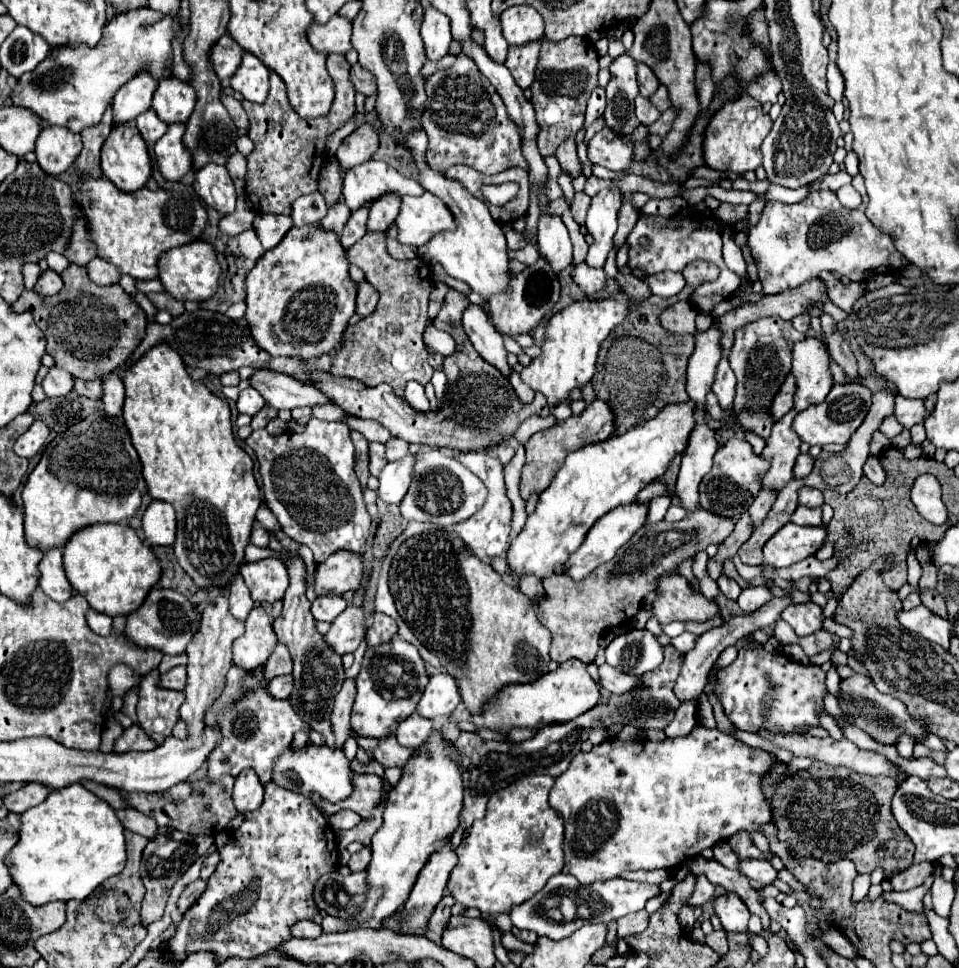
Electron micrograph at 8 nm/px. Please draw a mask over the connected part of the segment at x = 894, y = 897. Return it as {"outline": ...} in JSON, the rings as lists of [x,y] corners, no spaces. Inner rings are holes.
{"outline":[[[934,873],[928,877],[922,886],[918,886],[918,888],[914,888],[914,890],[908,890],[908,892],[886,892],[886,894],[884,894],[884,898],[886,898],[888,902],[902,904],[906,910],[922,912],[922,898],[924,898],[926,890],[931,888],[933,883],[933,876]]]}

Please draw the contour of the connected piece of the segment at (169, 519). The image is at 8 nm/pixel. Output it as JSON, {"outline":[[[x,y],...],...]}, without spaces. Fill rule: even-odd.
{"outline":[[[152,500],[142,518],[142,530],[150,546],[172,546],[176,536],[176,514],[166,502]]]}

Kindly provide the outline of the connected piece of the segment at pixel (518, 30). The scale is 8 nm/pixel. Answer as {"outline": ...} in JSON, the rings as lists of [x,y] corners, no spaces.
{"outline":[[[512,6],[500,14],[500,22],[510,46],[524,46],[544,36],[542,16],[532,6]]]}

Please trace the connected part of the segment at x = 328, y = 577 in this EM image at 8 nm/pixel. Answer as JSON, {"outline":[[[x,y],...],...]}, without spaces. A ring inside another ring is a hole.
{"outline":[[[346,550],[330,554],[314,572],[316,596],[342,596],[344,592],[356,590],[362,580],[362,568],[360,554],[350,554]]]}

